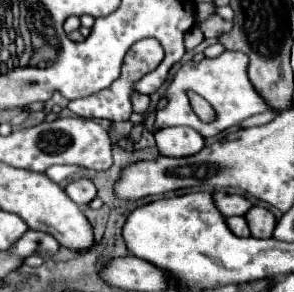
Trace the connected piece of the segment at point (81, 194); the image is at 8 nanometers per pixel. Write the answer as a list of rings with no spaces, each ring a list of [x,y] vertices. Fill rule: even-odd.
[[[79,179],[79,181],[73,181],[65,187],[65,193],[71,197],[73,203],[77,203],[79,207],[85,207],[89,205],[95,197],[97,197],[97,189],[95,185],[89,181],[89,179]]]

